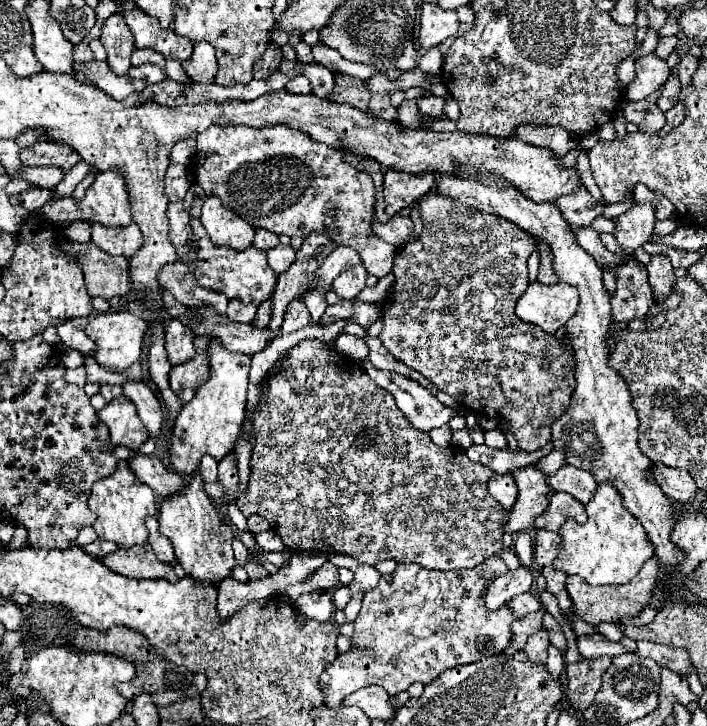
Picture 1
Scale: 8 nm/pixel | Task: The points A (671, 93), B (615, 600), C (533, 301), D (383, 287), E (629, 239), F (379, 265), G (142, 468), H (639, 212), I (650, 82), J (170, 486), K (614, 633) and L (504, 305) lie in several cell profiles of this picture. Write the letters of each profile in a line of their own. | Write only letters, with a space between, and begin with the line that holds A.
A
B
C
D
E H
F
G J
I
K
L

